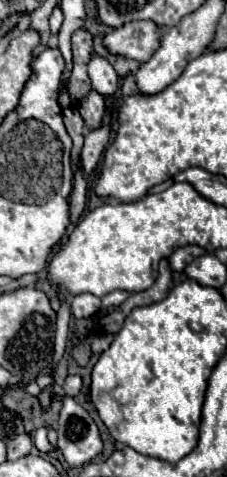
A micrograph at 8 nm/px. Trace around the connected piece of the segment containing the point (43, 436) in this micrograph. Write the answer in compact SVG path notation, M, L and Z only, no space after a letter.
M39 427L39 429L35 431L33 443L35 443L35 447L37 447L41 453L51 453L51 451L55 451L55 445L51 445L51 443L47 441L47 427Z

